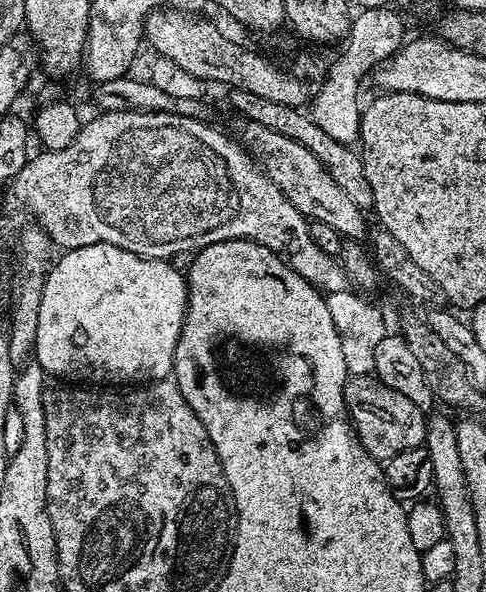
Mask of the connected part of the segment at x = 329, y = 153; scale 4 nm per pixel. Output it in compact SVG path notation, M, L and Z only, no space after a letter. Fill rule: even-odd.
M236 88L230 89L228 94L230 104L242 114L240 116L242 119L263 124L263 128L271 128L271 132L279 132L283 136L303 144L303 148L307 148L307 152L313 153L319 160L319 164L323 164L323 168L327 168L327 172L331 172L331 180L335 180L335 184L339 184L339 188L343 188L343 193L362 212L372 211L371 184L367 184L367 174L363 172L360 153L350 143L340 142L332 136L327 136L327 132L323 132L323 128L319 128L319 124L315 124L315 120L309 117L304 109L284 106L275 100L263 100L263 96L255 96L255 92Z

